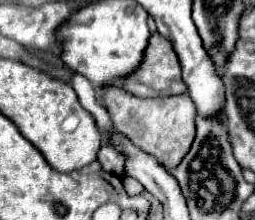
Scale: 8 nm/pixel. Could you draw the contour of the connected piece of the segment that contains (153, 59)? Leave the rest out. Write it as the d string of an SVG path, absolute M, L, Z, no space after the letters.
M152 33L144 59L120 81L120 87L136 97L166 97L184 93L186 85L180 77L180 63L172 45L168 45L168 41L164 41L158 33Z

